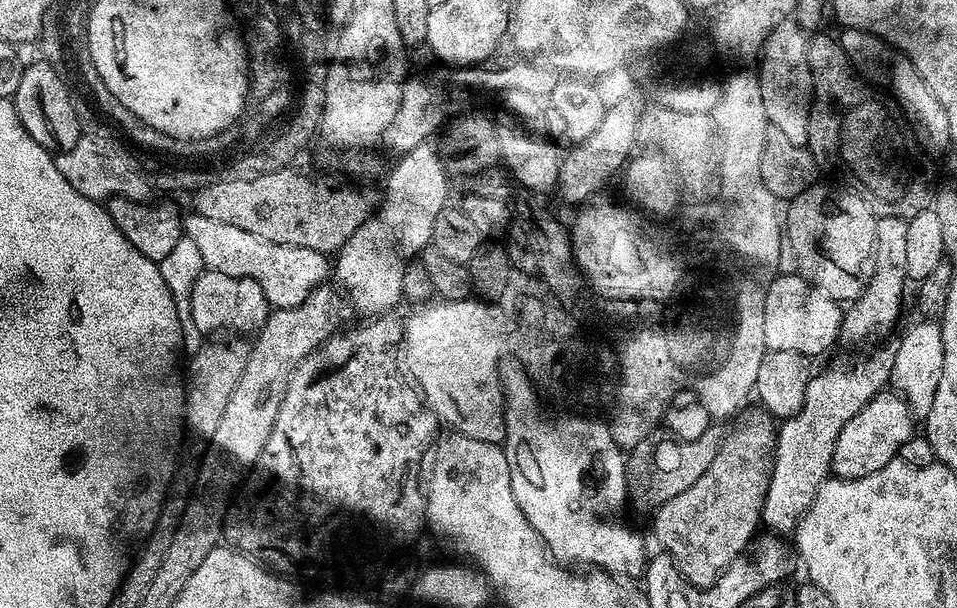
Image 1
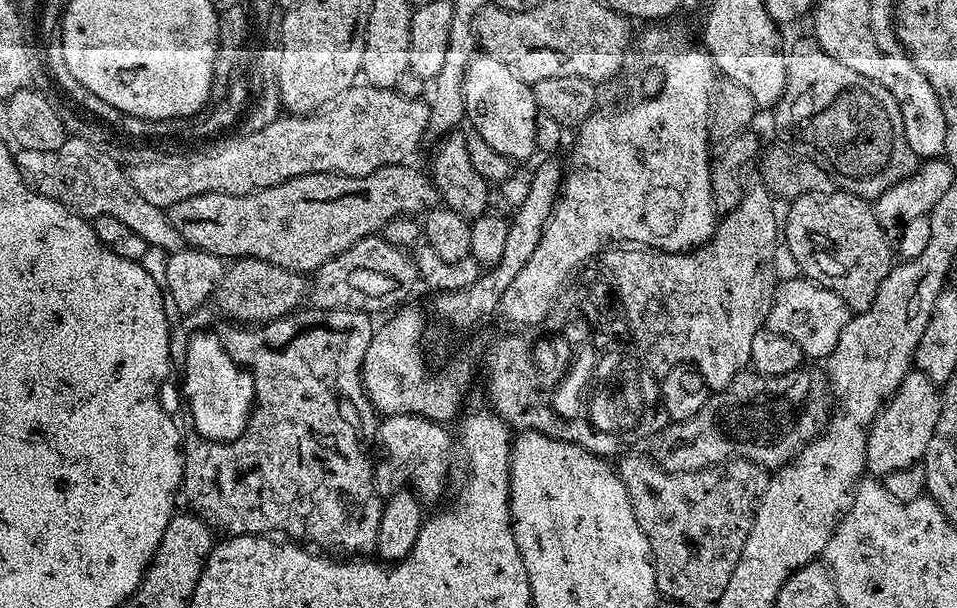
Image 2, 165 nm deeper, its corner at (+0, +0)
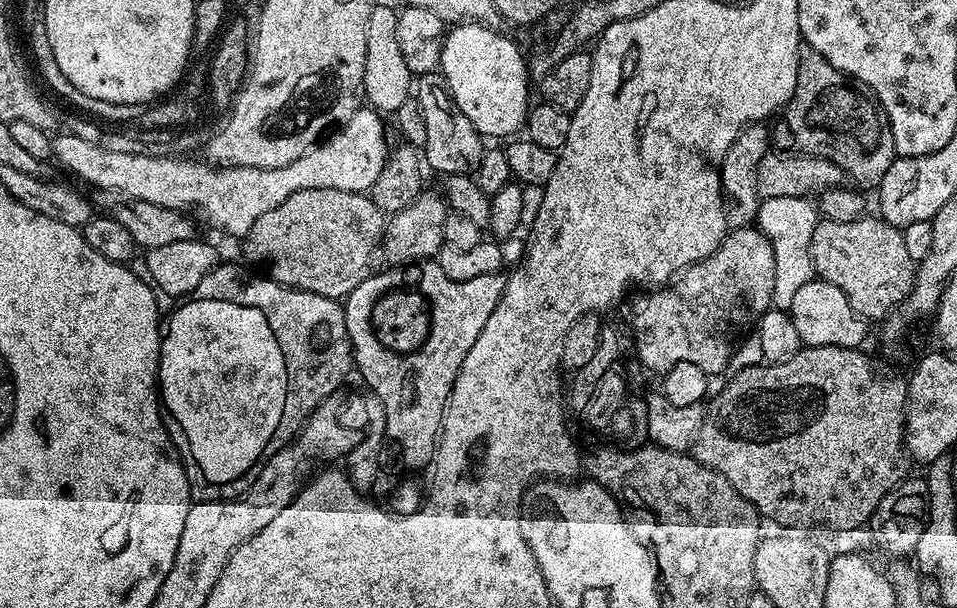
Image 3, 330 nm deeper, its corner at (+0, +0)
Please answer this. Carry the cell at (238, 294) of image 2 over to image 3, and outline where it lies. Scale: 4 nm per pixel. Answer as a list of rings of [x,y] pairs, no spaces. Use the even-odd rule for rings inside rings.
[[[333,188],[298,190],[298,194],[290,194],[286,202],[274,206],[274,210],[266,210],[266,214],[262,214],[262,218],[250,226],[243,244],[249,258],[264,264],[263,271],[278,283],[343,301],[354,290],[354,286],[364,280],[372,255],[376,248],[378,252],[381,247],[385,227],[385,213],[380,211],[368,194]]]

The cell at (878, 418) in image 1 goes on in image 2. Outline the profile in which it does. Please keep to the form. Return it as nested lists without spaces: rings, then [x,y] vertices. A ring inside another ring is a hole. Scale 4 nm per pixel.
[[[915,370],[909,371],[908,377],[898,386],[891,400],[881,408],[872,428],[868,432],[866,442],[866,468],[873,477],[882,478],[894,470],[902,470],[911,464],[921,463],[926,454],[926,446],[930,446],[930,438],[934,438],[934,426],[938,426],[940,413],[940,388],[926,374]]]

